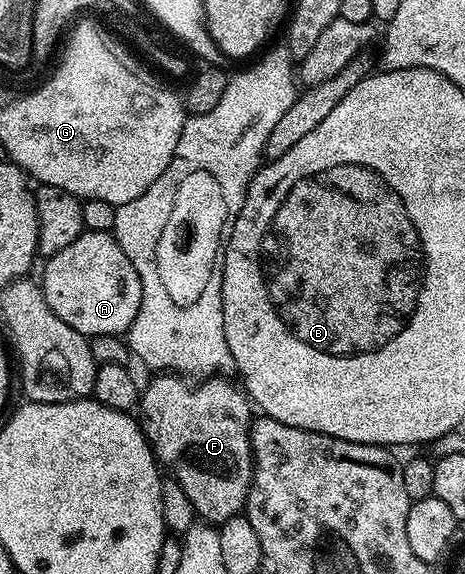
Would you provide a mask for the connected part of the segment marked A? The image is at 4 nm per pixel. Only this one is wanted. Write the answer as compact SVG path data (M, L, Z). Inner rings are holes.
M84 230L82 235L61 249L61 253L50 256L43 267L43 279L41 286L45 301L49 301L49 309L65 325L73 325L77 333L85 336L93 335L118 335L126 336L127 330L133 325L133 317L137 317L137 309L141 309L141 277L137 277L137 269L133 269L133 261L125 257L125 249L116 241L114 234L110 231L88 231Z

